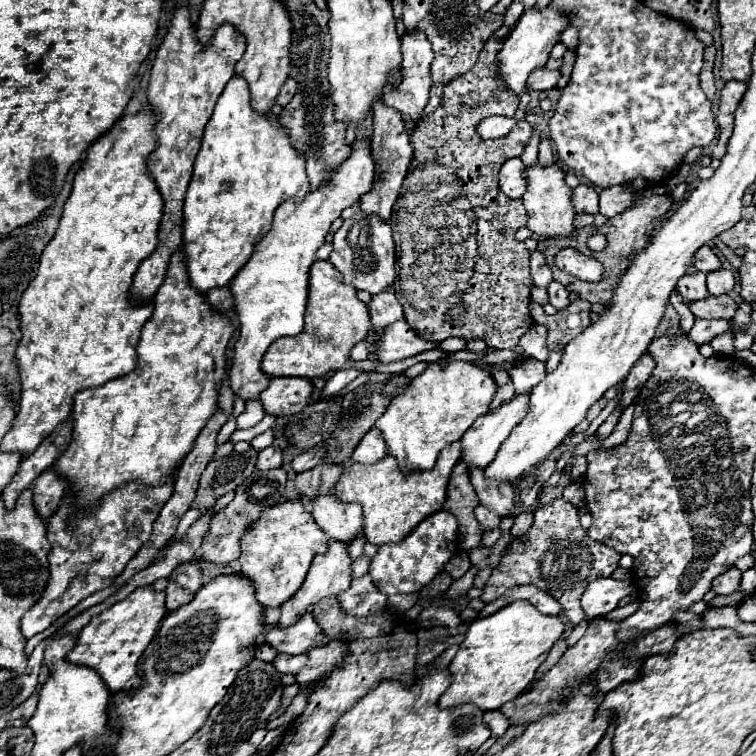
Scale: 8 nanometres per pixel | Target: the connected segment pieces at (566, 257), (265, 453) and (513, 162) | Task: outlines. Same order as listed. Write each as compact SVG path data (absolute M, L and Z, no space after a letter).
M572 248L560 250L556 256L556 266L560 270L566 270L568 274L582 278L586 282L596 282L602 276L602 264L594 258L588 258L584 254L578 254Z
M268 446L258 454L258 462L256 468L258 470L272 470L272 468L280 468L282 466L282 450L276 446Z
M510 158L508 162L504 162L504 166L500 170L500 188L510 198L522 198L522 194L526 190L526 180L522 178L524 168L526 166L522 164L520 158Z

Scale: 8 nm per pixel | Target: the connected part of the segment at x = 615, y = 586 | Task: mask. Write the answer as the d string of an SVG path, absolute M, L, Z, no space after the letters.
M596 578L594 582L590 582L590 586L580 596L586 620L594 620L598 616L612 612L618 606L620 598L628 596L632 590L634 588L622 580Z

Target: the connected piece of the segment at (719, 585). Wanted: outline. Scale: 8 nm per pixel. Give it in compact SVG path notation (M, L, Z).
M732 566L730 570L726 570L726 572L720 574L718 578L714 578L714 582L712 582L712 590L714 590L716 594L722 594L722 596L732 594L732 592L738 588L740 578L742 578L742 572L736 570L736 568Z

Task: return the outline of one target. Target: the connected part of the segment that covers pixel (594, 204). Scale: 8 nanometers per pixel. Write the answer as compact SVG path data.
M578 184L574 188L572 196L576 212L586 212L586 214L596 214L598 212L598 188L592 184Z

